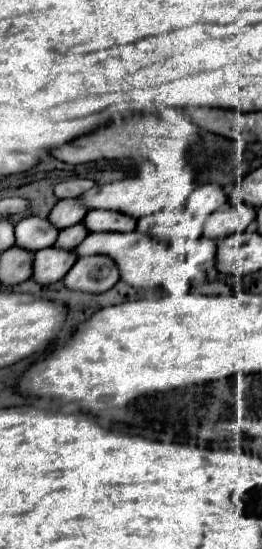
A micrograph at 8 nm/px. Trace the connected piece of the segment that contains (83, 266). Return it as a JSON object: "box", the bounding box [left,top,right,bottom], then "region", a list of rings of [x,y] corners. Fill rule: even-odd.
{"box":[64,255,120,293],"region":[[[88,255],[88,257],[80,257],[74,263],[72,271],[68,271],[68,275],[64,277],[64,283],[68,289],[104,293],[118,279],[120,279],[120,271],[114,259],[108,259],[106,255]]]}

